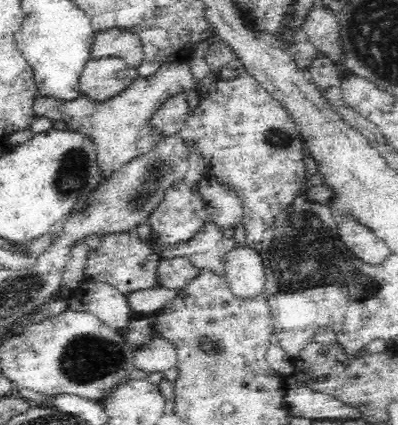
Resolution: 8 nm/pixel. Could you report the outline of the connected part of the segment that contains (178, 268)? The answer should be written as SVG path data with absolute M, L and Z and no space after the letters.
M186 256L165 258L158 267L158 277L162 277L164 286L177 291L194 284L200 274L202 269Z

